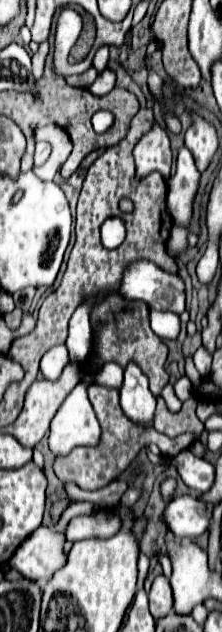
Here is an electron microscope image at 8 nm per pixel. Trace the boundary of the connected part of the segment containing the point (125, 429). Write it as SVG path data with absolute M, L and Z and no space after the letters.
M91 383L87 387L87 395L89 395L89 401L97 413L99 423L101 423L101 441L97 447L75 447L69 455L55 459L53 471L61 483L75 483L77 487L81 487L85 491L95 491L95 489L109 485L113 479L117 479L133 463L133 451L141 451L145 445L155 443L161 449L163 457L175 457L179 451L189 449L189 445L195 441L196 437L192 433L182 434L175 439L169 439L169 437L141 437L141 439L133 437L133 421L121 413L117 389Z

